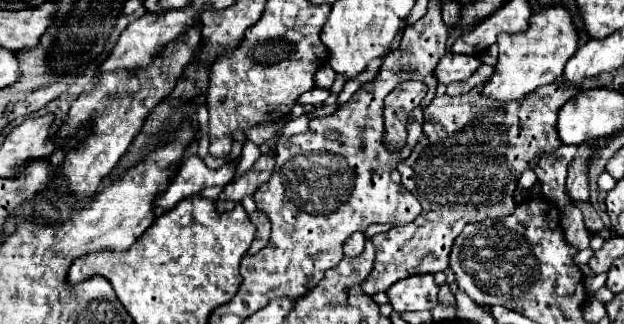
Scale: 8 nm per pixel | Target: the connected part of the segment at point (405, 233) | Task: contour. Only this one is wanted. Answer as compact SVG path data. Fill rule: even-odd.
M553 82L545 88L537 88L537 92L531 92L521 102L511 100L509 104L497 104L497 100L483 98L481 84L477 84L477 88L473 88L473 92L465 96L435 96L433 102L425 108L423 138L419 138L411 156L401 160L397 166L403 178L403 186L421 200L423 214L407 226L395 226L389 232L375 234L371 238L375 246L375 266L369 278L363 282L365 294L373 296L375 292L385 292L397 280L403 280L413 274L435 274L439 270L449 268L449 252L453 240L469 222L481 222L485 218L503 218L513 214L513 192L517 188L521 172L537 166L543 152L549 154L561 146L561 140L557 140L557 114L561 106L577 92L581 90L561 88L561 84Z

